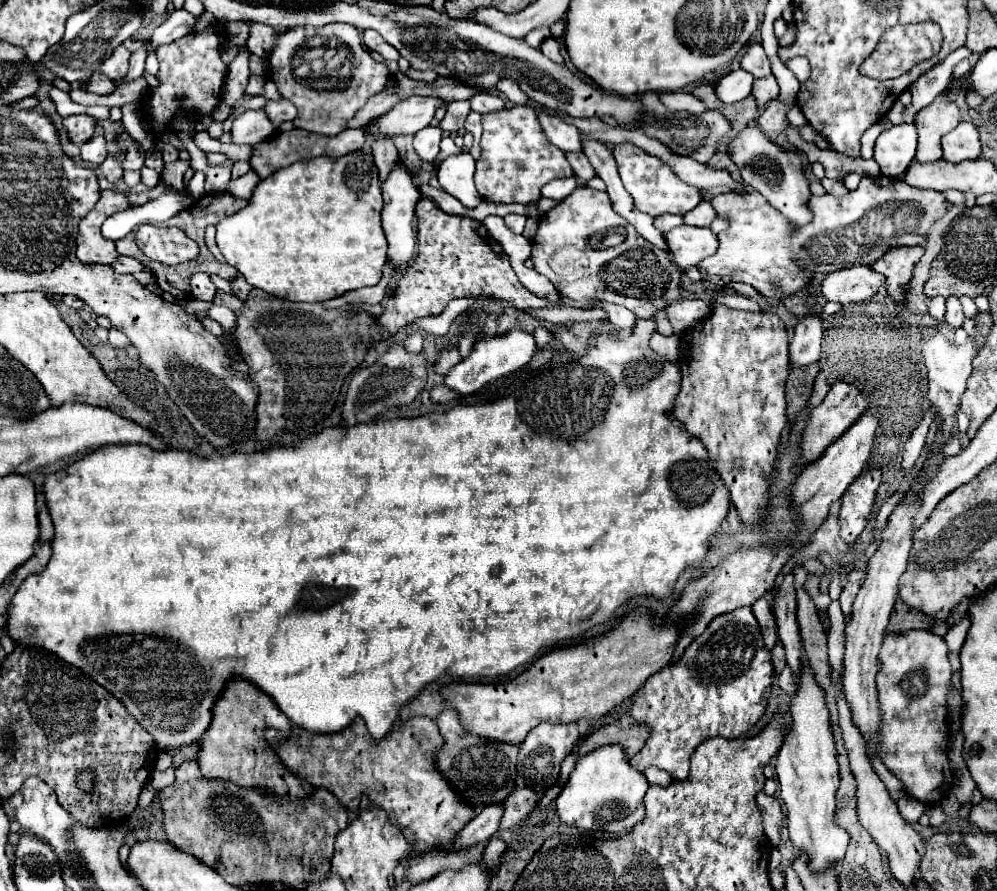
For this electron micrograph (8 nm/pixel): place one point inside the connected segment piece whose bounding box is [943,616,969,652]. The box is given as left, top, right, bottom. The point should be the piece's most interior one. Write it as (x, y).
(954, 638)

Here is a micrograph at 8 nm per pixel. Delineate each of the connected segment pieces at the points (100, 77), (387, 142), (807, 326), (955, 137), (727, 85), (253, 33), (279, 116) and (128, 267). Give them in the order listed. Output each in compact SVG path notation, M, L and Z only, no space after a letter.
M95 72L85 82L85 90L95 92L95 94L109 94L109 92L113 92L113 80L109 80L103 72Z
M379 138L373 142L373 158L375 158L375 164L379 168L379 180L381 184L387 180L389 172L395 168L395 162L397 162L397 148L393 146L393 140L391 138Z
M809 314L793 330L793 338L789 342L789 364L805 368L817 362L819 354L821 354L821 322L817 314Z
M961 122L955 130L943 136L943 160L947 162L963 162L963 160L977 160L981 154L981 140L979 132L971 122Z
M739 68L735 72L729 72L725 78L721 78L715 84L715 94L721 102L735 104L735 102L745 100L751 94L751 84L753 84L751 74Z
M247 22L249 24L249 38L247 38L247 50L251 54L257 54L261 58L267 58L271 48L275 48L277 34L279 30L267 26L267 24L257 24L257 22Z
M287 98L269 100L267 106L265 106L265 112L267 112L267 116L271 118L271 122L273 122L275 126L279 126L279 124L285 122L285 120L295 120L295 116L297 116L295 104L293 104L291 100L287 100Z
M119 256L117 262L111 264L111 268L119 274L135 274L139 270L143 270L143 264L137 258L129 258L129 256Z

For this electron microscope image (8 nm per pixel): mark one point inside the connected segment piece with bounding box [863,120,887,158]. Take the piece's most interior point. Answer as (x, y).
(872, 132)

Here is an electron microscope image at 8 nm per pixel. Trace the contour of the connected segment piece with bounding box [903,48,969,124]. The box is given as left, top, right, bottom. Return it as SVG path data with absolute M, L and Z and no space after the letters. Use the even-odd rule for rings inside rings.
M957 48L941 64L933 66L931 70L927 70L925 74L919 76L919 79L909 87L912 94L912 103L906 107L903 113L905 123L913 123L915 114L941 94L943 86L947 86L947 78L951 78L951 72L953 72L955 64L959 60L967 58L967 56L969 56L967 48Z

